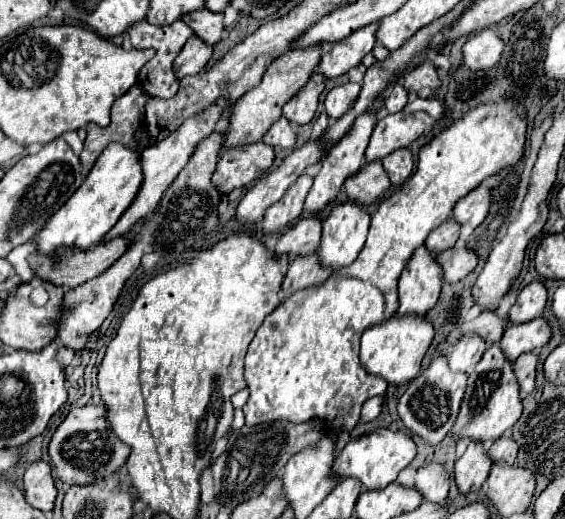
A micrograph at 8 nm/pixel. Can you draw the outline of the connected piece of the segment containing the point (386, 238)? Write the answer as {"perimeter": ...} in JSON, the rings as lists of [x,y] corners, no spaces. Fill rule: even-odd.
{"perimeter":[[[499,98],[497,102],[479,104],[473,110],[465,112],[419,150],[415,172],[401,188],[397,188],[397,192],[393,192],[389,198],[383,198],[377,212],[373,214],[367,244],[359,252],[357,260],[335,270],[323,284],[309,286],[281,300],[279,306],[259,326],[245,358],[245,380],[251,396],[243,406],[243,412],[249,426],[267,420],[307,422],[319,416],[331,430],[351,430],[359,422],[363,402],[371,396],[385,396],[387,380],[381,376],[369,376],[359,360],[359,338],[363,330],[373,324],[381,324],[385,318],[391,318],[397,312],[397,282],[407,260],[411,258],[411,252],[425,244],[431,230],[435,230],[443,220],[451,218],[455,204],[463,196],[467,196],[485,178],[499,172],[501,168],[513,168],[523,158],[525,138],[525,108],[513,98]]]}

